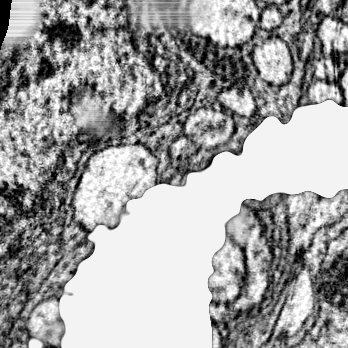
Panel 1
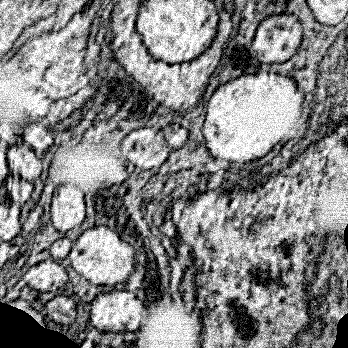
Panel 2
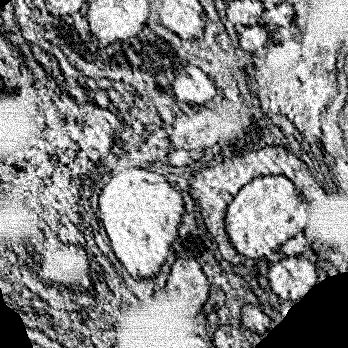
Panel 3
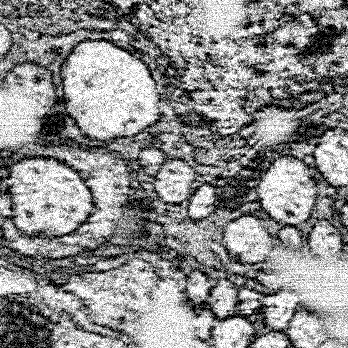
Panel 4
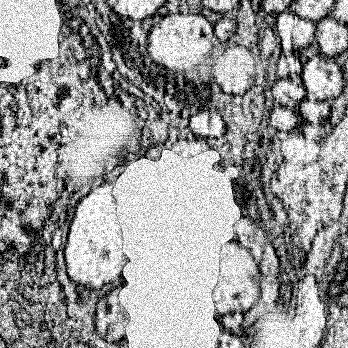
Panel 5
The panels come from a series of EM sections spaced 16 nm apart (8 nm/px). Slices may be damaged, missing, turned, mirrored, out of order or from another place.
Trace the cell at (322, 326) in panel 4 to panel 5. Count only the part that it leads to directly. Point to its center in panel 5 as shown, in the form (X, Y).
(316, 0)

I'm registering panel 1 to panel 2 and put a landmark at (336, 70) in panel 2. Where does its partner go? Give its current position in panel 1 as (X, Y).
(40, 255)

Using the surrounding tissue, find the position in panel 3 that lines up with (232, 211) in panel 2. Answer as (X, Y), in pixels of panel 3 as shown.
(81, 156)

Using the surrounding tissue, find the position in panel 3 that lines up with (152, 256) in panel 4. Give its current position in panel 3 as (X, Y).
(262, 97)

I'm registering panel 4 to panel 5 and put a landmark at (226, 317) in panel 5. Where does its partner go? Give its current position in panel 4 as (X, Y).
(9, 201)

